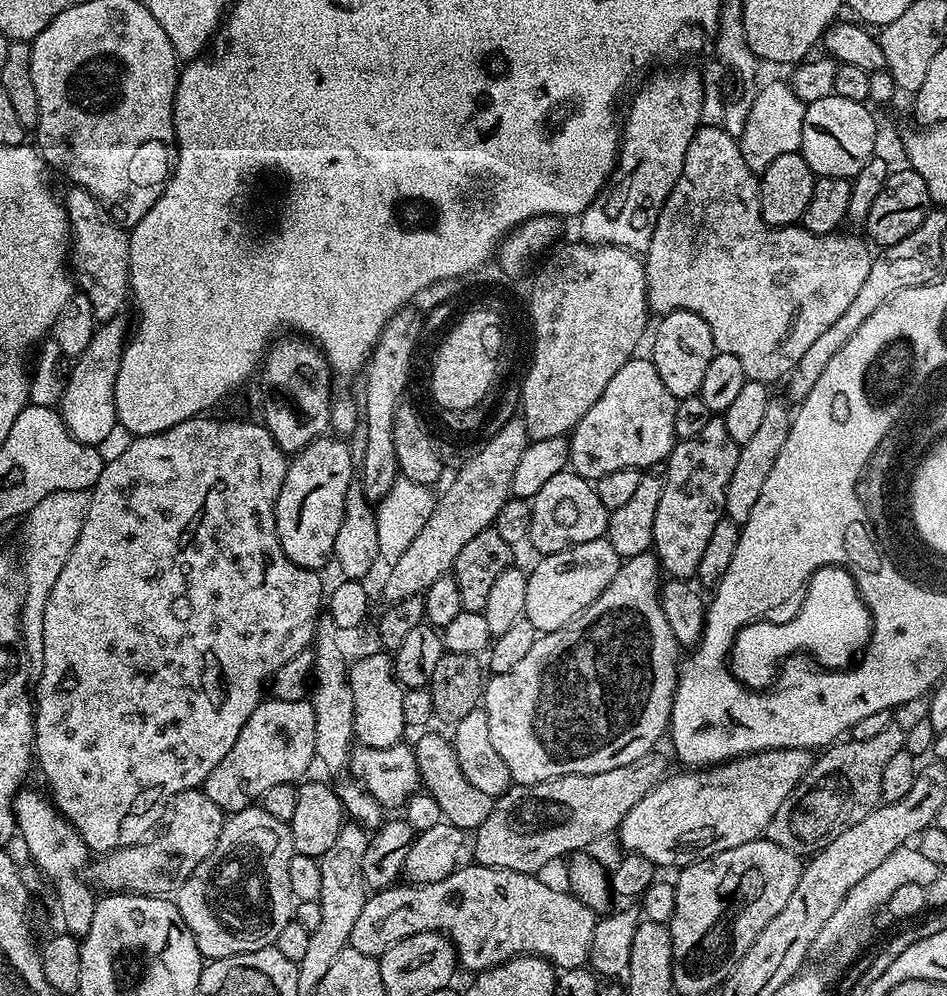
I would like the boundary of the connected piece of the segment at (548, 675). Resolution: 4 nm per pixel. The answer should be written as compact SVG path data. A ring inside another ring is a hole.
M651 551L627 557L621 563L618 574L614 574L614 582L610 582L610 586L606 586L606 590L602 590L602 594L590 607L582 610L582 614L575 616L565 628L537 635L534 646L530 646L528 653L513 669L497 672L485 683L482 707L486 710L486 718L490 718L490 738L494 741L494 750L498 750L502 762L506 762L515 783L537 784L546 782L552 776L602 774L606 770L626 766L629 762L638 762L638 758L649 755L655 749L652 747L659 742L660 735L663 732L665 735L669 731L672 718L672 699L676 693L676 678L678 665L682 660L682 652L674 638L674 633L670 630L670 622L666 622L666 614L662 614L662 602L658 591L661 583L661 564Z

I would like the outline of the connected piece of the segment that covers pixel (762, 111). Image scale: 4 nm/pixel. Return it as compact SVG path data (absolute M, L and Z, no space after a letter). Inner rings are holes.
M770 82L760 92L754 94L753 104L748 114L748 120L744 126L742 134L738 138L742 156L747 166L757 174L764 172L770 162L774 162L779 154L797 152L802 140L802 122L805 121L805 110L807 105L803 104L793 91L789 83Z

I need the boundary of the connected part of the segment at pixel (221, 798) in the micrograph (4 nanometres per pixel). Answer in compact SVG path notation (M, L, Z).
M264 698L252 711L250 718L246 718L246 726L242 726L238 742L230 746L230 754L226 754L226 758L222 758L222 762L210 770L202 791L224 813L241 812L243 808L253 807L260 796L270 790L270 786L296 784L301 778L307 777L308 767L315 760L314 710L311 703L307 699L282 702L275 698Z

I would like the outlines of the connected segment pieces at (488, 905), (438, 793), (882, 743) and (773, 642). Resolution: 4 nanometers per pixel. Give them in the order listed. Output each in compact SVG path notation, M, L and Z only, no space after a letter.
M469 862L468 865L457 867L448 877L442 878L438 882L426 882L425 884L413 884L409 882L400 882L389 888L382 888L373 891L367 897L362 906L362 910L358 913L358 918L354 921L354 930L350 930L349 945L354 950L358 950L358 954L366 954L379 958L386 950L390 950L390 946L394 946L398 942L402 942L402 938L410 938L414 934L422 934L423 932L440 932L441 935L447 936L453 947L456 948L456 958L461 969L464 968L468 974L484 972L488 968L494 967L495 964L501 964L507 960L512 960L516 956L541 956L543 960L548 961L553 968L563 970L566 968L582 968L588 964L588 955L590 954L590 942L594 938L594 926L596 925L598 916L592 909L587 908L578 897L573 896L571 891L563 890L559 892L556 888L551 888L548 884L543 884L536 874L519 872L518 870L510 870L509 868L491 868L485 864Z
M433 730L425 731L411 745L414 758L417 759L418 774L423 791L432 796L438 804L443 819L463 830L475 830L486 822L486 814L490 814L494 800L493 797L482 794L482 790L470 786L466 782L466 774L458 766L458 758L454 754L447 735L439 736Z
M922 695L899 704L888 725L875 738L844 738L825 747L813 759L810 770L802 782L794 786L786 802L774 810L774 818L770 818L764 831L767 840L782 846L782 850L790 850L795 856L808 858L838 838L842 830L850 830L850 826L862 822L862 818L866 818L866 814L881 803L884 795L882 773L886 762L890 762L894 754L905 751L906 738L910 738L912 727L917 722L927 720L928 702L929 697Z
M837 565L820 568L815 575L809 577L804 594L802 606L792 620L780 623L762 618L751 622L739 632L729 653L729 668L732 670L733 679L739 681L744 687L764 690L775 681L780 665L792 655L807 654L825 669L842 670L849 667L867 647L872 633L871 613L857 590L855 580L844 568Z

